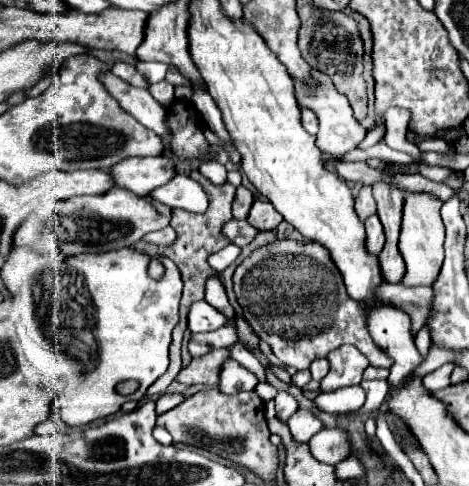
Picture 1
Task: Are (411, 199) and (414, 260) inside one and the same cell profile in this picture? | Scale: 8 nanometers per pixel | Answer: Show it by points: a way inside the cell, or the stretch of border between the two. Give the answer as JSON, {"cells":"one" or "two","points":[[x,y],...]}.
{"cells":"one","points":[[412,230]]}

